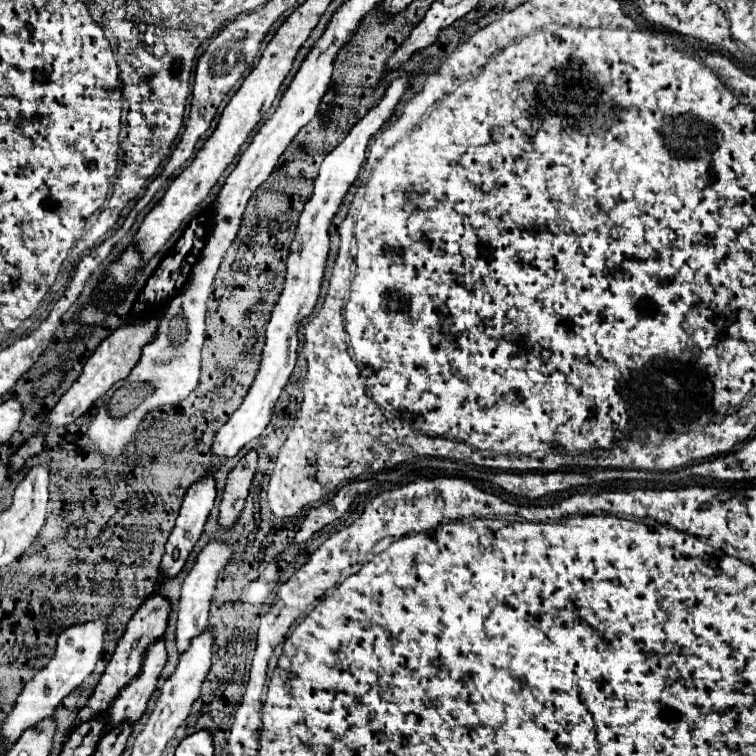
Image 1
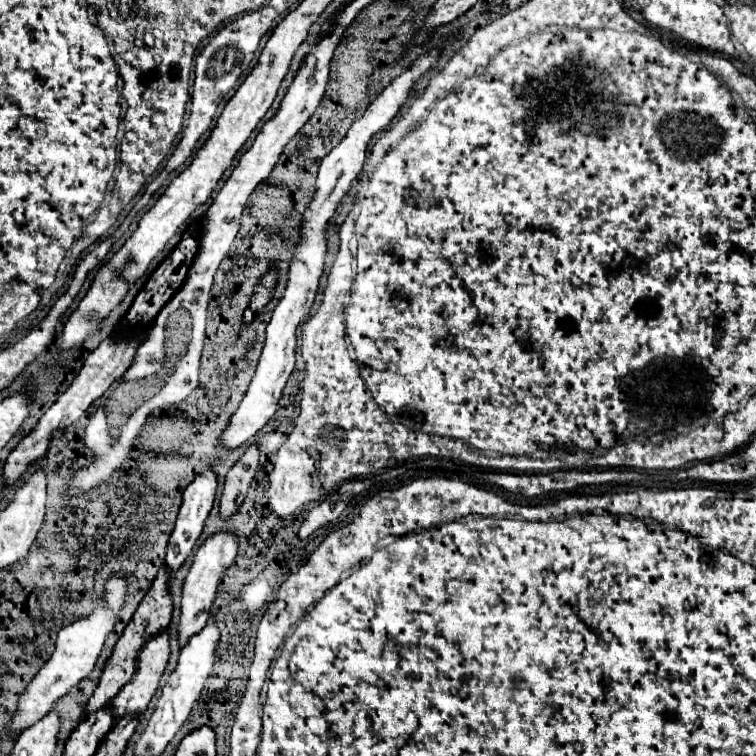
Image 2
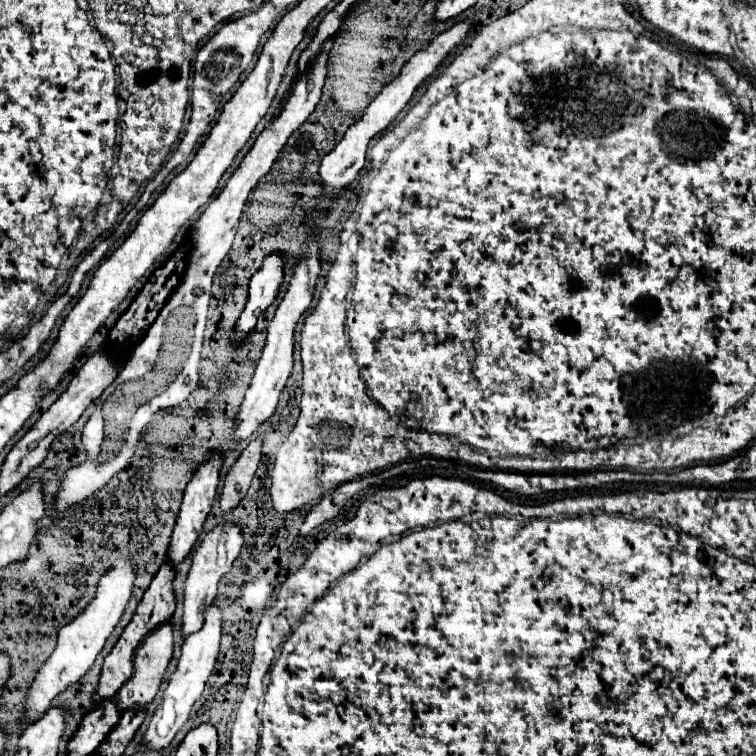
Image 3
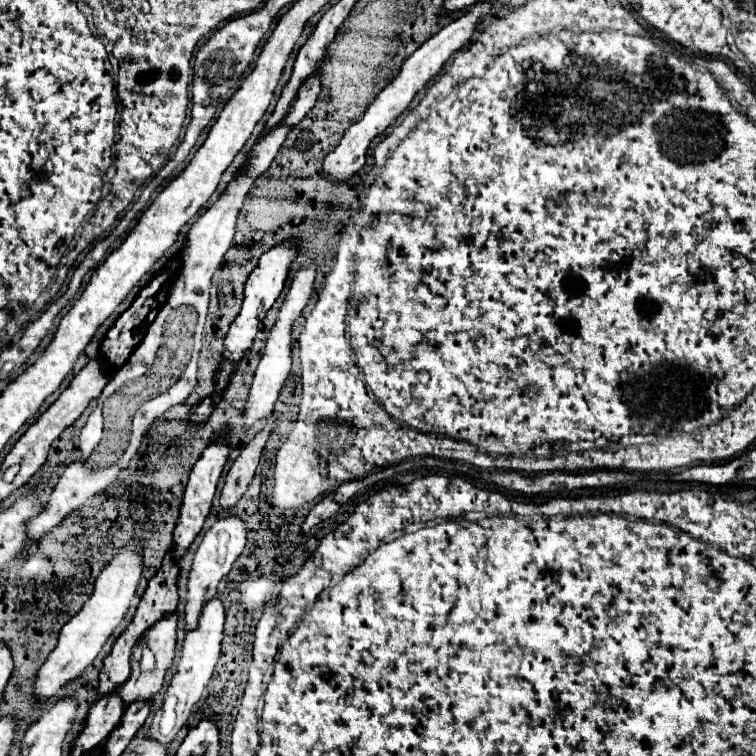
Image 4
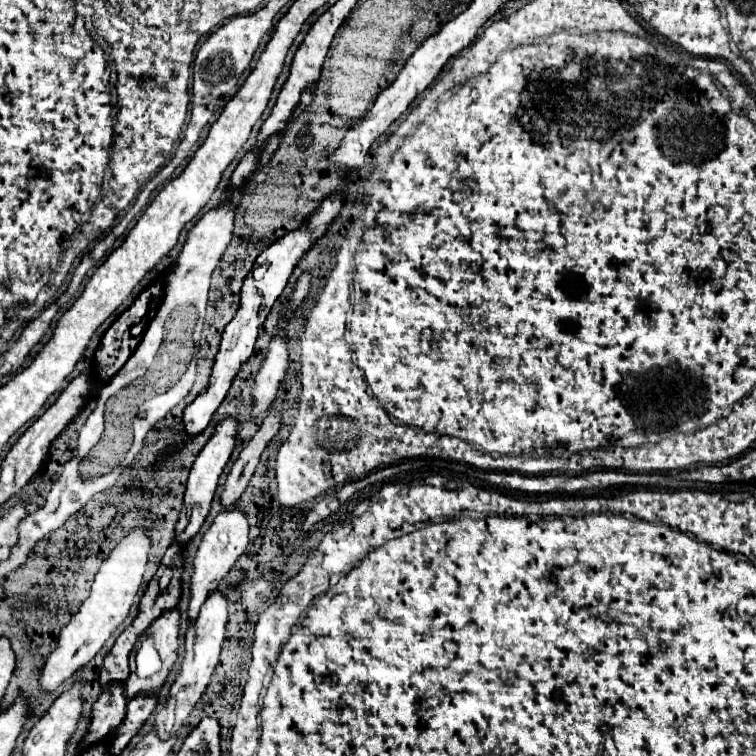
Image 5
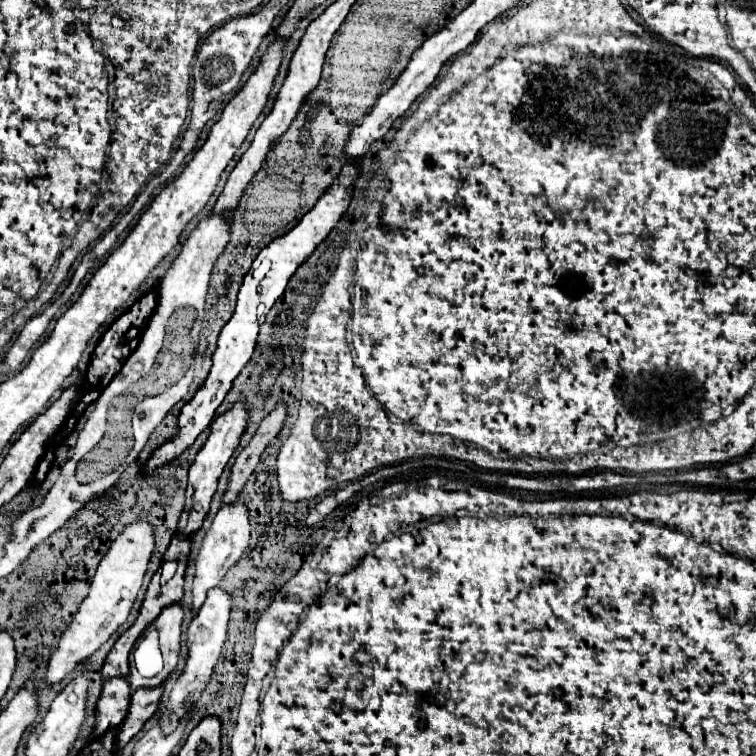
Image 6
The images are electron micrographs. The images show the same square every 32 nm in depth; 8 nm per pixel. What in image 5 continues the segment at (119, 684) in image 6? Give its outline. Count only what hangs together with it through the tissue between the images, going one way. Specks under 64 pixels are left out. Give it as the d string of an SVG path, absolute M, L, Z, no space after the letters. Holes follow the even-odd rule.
M110 682L102 690L96 704L92 706L92 724L90 724L90 732L84 738L84 746L94 744L96 740L102 740L110 732L114 732L126 716L126 706L128 706L128 698L126 698L124 682Z

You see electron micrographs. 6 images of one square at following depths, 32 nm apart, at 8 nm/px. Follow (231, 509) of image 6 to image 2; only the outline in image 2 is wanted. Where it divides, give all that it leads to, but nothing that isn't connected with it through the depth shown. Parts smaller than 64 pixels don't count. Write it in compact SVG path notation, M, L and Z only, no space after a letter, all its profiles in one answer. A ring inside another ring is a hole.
M214 532L206 538L206 542L198 548L194 554L194 562L190 566L190 572L184 580L184 592L182 592L182 616L180 616L180 646L188 642L190 636L200 632L206 624L208 610L212 608L212 602L216 598L216 588L222 578L222 574L232 566L236 554L238 554L238 536L234 532Z

